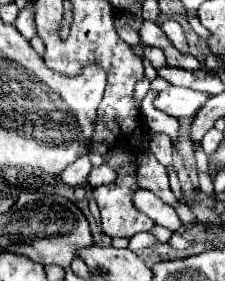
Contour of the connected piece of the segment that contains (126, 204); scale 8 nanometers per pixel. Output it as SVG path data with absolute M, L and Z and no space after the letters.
M131 162L117 172L117 182L93 188L93 198L101 212L103 232L111 238L131 238L133 234L147 232L153 226L153 220L133 206L133 192L139 188L135 168L135 162Z

